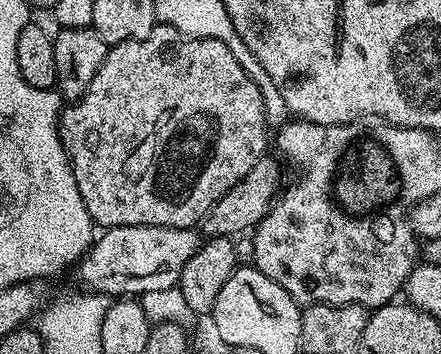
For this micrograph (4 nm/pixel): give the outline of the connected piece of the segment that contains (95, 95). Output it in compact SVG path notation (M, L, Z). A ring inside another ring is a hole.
M159 23L152 28L150 35L137 41L123 41L109 48L106 59L98 67L94 79L90 79L90 87L86 87L79 101L65 104L61 108L58 132L68 157L68 166L74 175L74 183L78 183L78 195L82 195L82 203L86 203L86 211L97 226L110 229L127 225L153 225L171 229L199 226L204 216L212 212L214 203L218 203L218 199L222 199L230 187L237 185L252 170L254 163L265 156L267 149L264 148L270 145L270 126L264 116L262 93L254 79L242 71L242 63L234 59L230 47L218 39L191 37L174 27Z

